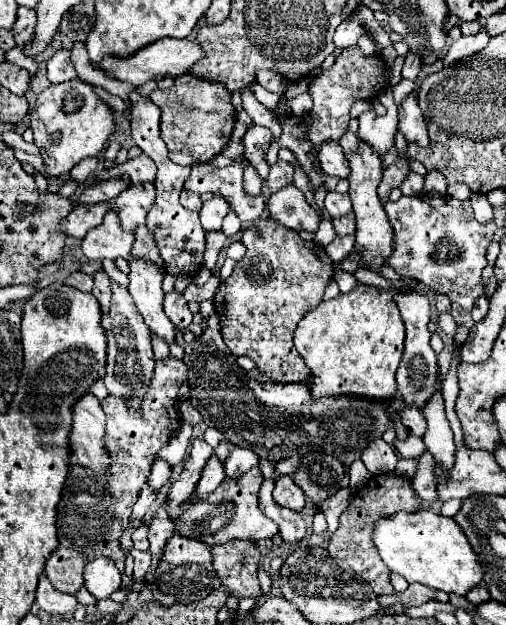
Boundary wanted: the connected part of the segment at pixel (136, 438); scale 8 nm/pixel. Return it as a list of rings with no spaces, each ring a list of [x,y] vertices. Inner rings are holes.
[[[174,356],[156,360],[154,378],[138,410],[128,406],[130,396],[108,394],[100,402],[102,410],[106,412],[104,448],[110,454],[110,466],[106,472],[92,472],[80,464],[70,464],[62,498],[56,508],[56,528],[60,544],[46,560],[46,576],[56,590],[64,594],[76,594],[84,584],[82,570],[88,560],[94,560],[98,554],[124,554],[120,552],[118,540],[124,528],[128,528],[130,524],[136,496],[146,484],[146,478],[160,448],[170,442],[170,436],[180,426],[176,404],[178,390],[186,382],[186,370],[186,364],[182,360],[176,360]],[[110,546],[116,552],[110,552]]]

